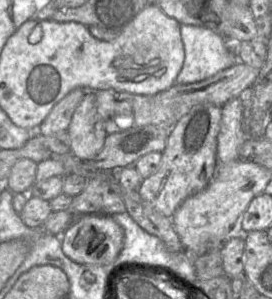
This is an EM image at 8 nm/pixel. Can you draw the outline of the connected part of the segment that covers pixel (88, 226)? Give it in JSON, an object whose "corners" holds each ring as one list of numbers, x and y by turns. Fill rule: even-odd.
{"corners":[[84,214,60,236,63,253,81,265,107,265,122,249,124,232,110,215]]}

